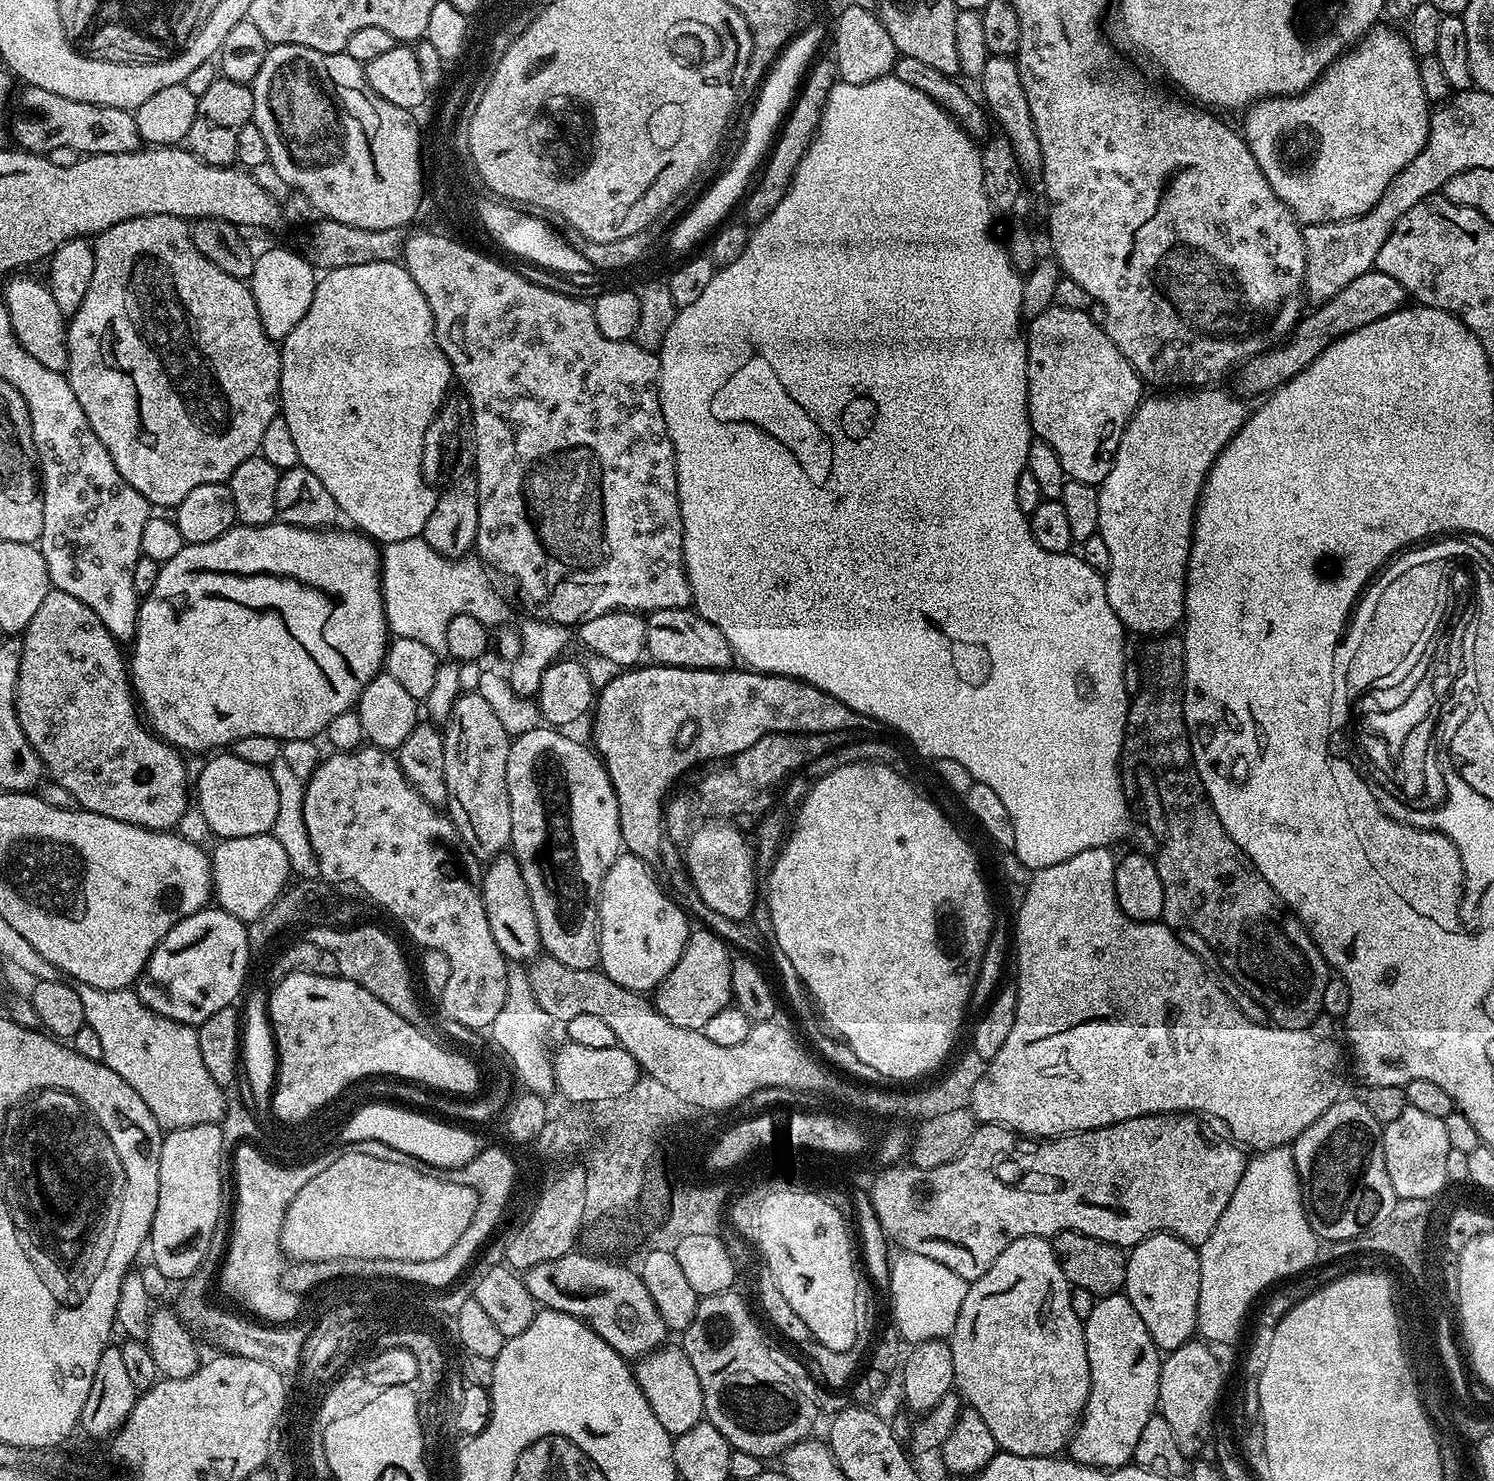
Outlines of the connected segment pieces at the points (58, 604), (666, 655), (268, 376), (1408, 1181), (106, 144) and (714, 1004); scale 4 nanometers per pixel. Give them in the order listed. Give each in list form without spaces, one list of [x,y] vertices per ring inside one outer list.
[[[52,588],[43,600],[42,606],[34,613],[34,618],[30,618],[28,627],[22,633],[24,649],[22,650],[22,666],[18,674],[18,686],[16,687],[16,713],[18,722],[30,742],[30,746],[36,751],[36,757],[44,765],[44,771],[50,777],[51,783],[62,786],[63,789],[70,791],[77,799],[79,807],[86,812],[102,814],[106,818],[114,818],[118,822],[133,824],[139,828],[151,828],[153,832],[163,832],[177,827],[182,818],[182,814],[190,807],[190,772],[184,769],[185,757],[181,755],[172,745],[160,739],[147,723],[142,719],[138,711],[138,701],[132,690],[129,669],[126,667],[126,656],[120,653],[121,645],[102,626],[102,618],[90,610],[78,598],[66,594],[62,590]]]
[[[691,607],[667,608],[647,613],[646,652],[653,656],[657,665],[666,668],[710,668],[724,670],[733,663],[734,653],[730,642],[706,618],[702,618]]]
[[[135,216],[129,220],[110,226],[99,233],[94,240],[96,261],[94,278],[90,278],[90,288],[82,306],[67,321],[68,330],[68,370],[67,378],[70,390],[82,405],[86,422],[98,434],[102,446],[113,459],[114,466],[126,483],[134,488],[149,504],[160,507],[177,507],[184,498],[203,484],[225,483],[246,462],[246,458],[257,455],[266,426],[278,415],[280,402],[280,349],[277,341],[272,340],[262,330],[258,318],[258,308],[254,306],[254,294],[245,281],[218,270],[202,250],[192,241],[189,225],[178,216]]]
[[[1406,1107],[1394,1122],[1383,1125],[1382,1131],[1384,1134],[1384,1153],[1386,1154],[1386,1174],[1390,1174],[1390,1186],[1394,1186],[1396,1197],[1401,1200],[1439,1197],[1444,1184],[1449,1183],[1448,1154],[1452,1151],[1450,1138],[1446,1138],[1444,1120]]]
[[[24,86],[15,93],[10,104],[10,136],[21,149],[47,154],[58,146],[71,146],[81,154],[122,154],[141,147],[136,117],[127,108],[102,106],[62,98],[50,90]]]
[[[704,928],[697,932],[696,929],[689,931],[684,953],[678,958],[674,970],[670,970],[670,974],[666,974],[664,981],[654,989],[656,1009],[666,1018],[670,1018],[674,1026],[703,1030],[706,1022],[710,1022],[710,1018],[714,1018],[718,1010],[733,1003],[730,986],[733,953],[721,937],[720,940]]]

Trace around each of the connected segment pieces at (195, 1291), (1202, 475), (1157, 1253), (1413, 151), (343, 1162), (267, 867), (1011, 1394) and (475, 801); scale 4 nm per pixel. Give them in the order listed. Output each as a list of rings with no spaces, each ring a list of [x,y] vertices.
[[[221,1207],[214,1233],[210,1236],[210,1243],[206,1254],[199,1262],[198,1270],[181,1283],[180,1302],[176,1304],[177,1313],[185,1325],[191,1326],[193,1331],[202,1330],[216,1335],[215,1344],[222,1347],[227,1355],[253,1359],[274,1366],[281,1375],[290,1376],[290,1373],[299,1371],[301,1352],[310,1335],[311,1327],[307,1324],[298,1326],[284,1326],[282,1328],[259,1321],[240,1321],[240,1318],[230,1319],[224,1314],[221,1305],[209,1302],[208,1288],[214,1282],[216,1271],[221,1265],[223,1252],[227,1248],[227,1242],[231,1233],[231,1209]]]
[[[1204,386],[1199,389],[1200,392],[1197,396],[1191,396],[1191,391],[1184,390],[1179,394],[1168,394],[1172,396],[1152,396],[1149,398],[1141,399],[1140,405],[1136,408],[1136,412],[1129,418],[1126,430],[1122,434],[1122,438],[1118,442],[1118,450],[1116,451],[1116,457],[1112,460],[1112,465],[1110,466],[1110,474],[1106,474],[1106,478],[1103,482],[1098,485],[1098,526],[1100,527],[1098,535],[1102,538],[1106,538],[1106,547],[1110,550],[1110,566],[1112,567],[1110,571],[1106,574],[1106,579],[1104,585],[1106,586],[1106,594],[1110,598],[1110,610],[1114,610],[1114,614],[1118,614],[1118,618],[1124,624],[1125,629],[1129,633],[1137,632],[1138,635],[1144,636],[1143,638],[1159,638],[1165,634],[1171,633],[1173,630],[1179,629],[1181,627],[1182,621],[1184,619],[1184,591],[1186,590],[1186,574],[1188,573],[1188,559],[1190,558],[1190,550],[1192,549],[1192,527],[1196,521],[1196,503],[1200,500],[1200,492],[1204,488],[1204,479],[1208,477],[1208,472],[1212,468],[1212,463],[1218,458],[1218,454],[1221,452],[1226,445],[1230,443],[1236,436],[1236,431],[1244,425],[1244,421],[1248,419],[1250,412],[1249,409],[1244,409],[1245,401],[1241,399],[1239,395],[1233,394],[1231,391],[1223,392],[1220,386]]]
[[[1158,1232],[1155,1236],[1146,1237],[1141,1244],[1136,1245],[1127,1253],[1128,1265],[1124,1279],[1123,1295],[1138,1310],[1138,1318],[1146,1322],[1146,1330],[1150,1330],[1150,1338],[1154,1338],[1156,1347],[1161,1353],[1173,1352],[1178,1346],[1187,1344],[1193,1339],[1197,1331],[1197,1318],[1199,1312],[1199,1278],[1200,1253],[1193,1245],[1179,1240],[1171,1232]]]
[[[1377,26],[1371,28],[1351,50],[1345,51],[1332,61],[1331,66],[1324,71],[1320,79],[1314,81],[1304,92],[1297,96],[1269,96],[1257,100],[1243,113],[1244,128],[1242,135],[1247,142],[1262,174],[1270,182],[1270,190],[1278,194],[1278,198],[1294,213],[1297,220],[1304,224],[1326,224],[1335,220],[1354,220],[1366,214],[1386,194],[1386,188],[1399,172],[1422,150],[1428,140],[1428,122],[1430,119],[1430,105],[1426,94],[1422,90],[1422,78],[1418,78],[1420,61],[1412,47],[1408,45],[1408,37],[1403,31],[1395,32],[1392,28]]]
[[[346,1153],[335,1157],[322,1174],[316,1174],[298,1190],[286,1210],[286,1218],[280,1231],[283,1255],[293,1261],[318,1262],[342,1258],[402,1259],[422,1262],[424,1259],[442,1257],[458,1238],[462,1237],[475,1210],[479,1198],[470,1186],[444,1182],[431,1171],[419,1167],[382,1162],[369,1155]]]
[[[265,834],[220,840],[217,845],[210,852],[215,903],[234,918],[245,922],[257,920],[290,884],[290,869],[282,842],[274,835]]]
[[[1027,1236],[1018,1238],[1018,1242],[1010,1242],[1010,1246],[1006,1246],[1006,1250],[1002,1250],[1002,1254],[998,1254],[996,1261],[988,1267],[988,1272],[982,1274],[982,1278],[969,1283],[966,1302],[962,1302],[958,1322],[950,1337],[954,1374],[956,1375],[955,1387],[962,1393],[967,1407],[971,1411],[977,1412],[982,1418],[982,1422],[986,1422],[990,1434],[994,1434],[997,1449],[1019,1456],[1056,1456],[1063,1453],[1060,1452],[1063,1448],[1065,1451],[1069,1447],[1072,1433],[1076,1431],[1076,1426],[1080,1423],[1090,1394],[1090,1362],[1086,1354],[1084,1325],[1078,1318],[1078,1314],[1074,1314],[1072,1290],[1073,1287],[1068,1283],[1066,1274],[1062,1274],[1062,1266],[1058,1262],[1056,1251],[1052,1248],[1052,1240],[1042,1236]]]
[[[477,691],[466,692],[456,697],[454,710],[450,710],[443,725],[444,765],[446,766],[446,812],[468,849],[481,862],[490,862],[501,855],[512,842],[512,819],[510,818],[510,794],[506,786],[506,758],[510,735],[492,707]]]

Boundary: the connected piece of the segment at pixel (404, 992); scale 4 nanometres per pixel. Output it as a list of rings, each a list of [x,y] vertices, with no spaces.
[[[364,924],[361,928],[336,926],[340,928],[312,928],[306,934],[306,940],[315,946],[327,950],[338,962],[339,975],[344,979],[370,990],[378,1002],[390,1006],[398,1018],[406,1018],[410,1026],[424,1030],[429,1026],[424,1012],[420,1009],[420,1000],[416,997],[416,988],[412,985],[412,972],[408,969],[408,960],[402,949],[396,945],[392,936],[387,936],[380,928],[371,928]]]

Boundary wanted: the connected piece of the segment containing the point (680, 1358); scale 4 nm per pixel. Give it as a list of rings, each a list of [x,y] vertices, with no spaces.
[[[668,1347],[655,1348],[639,1357],[634,1364],[634,1375],[642,1394],[646,1394],[646,1402],[650,1402],[650,1410],[654,1410],[654,1418],[675,1438],[705,1419],[704,1399],[702,1382],[698,1382],[698,1374],[694,1374],[694,1366],[690,1366],[683,1347]]]

